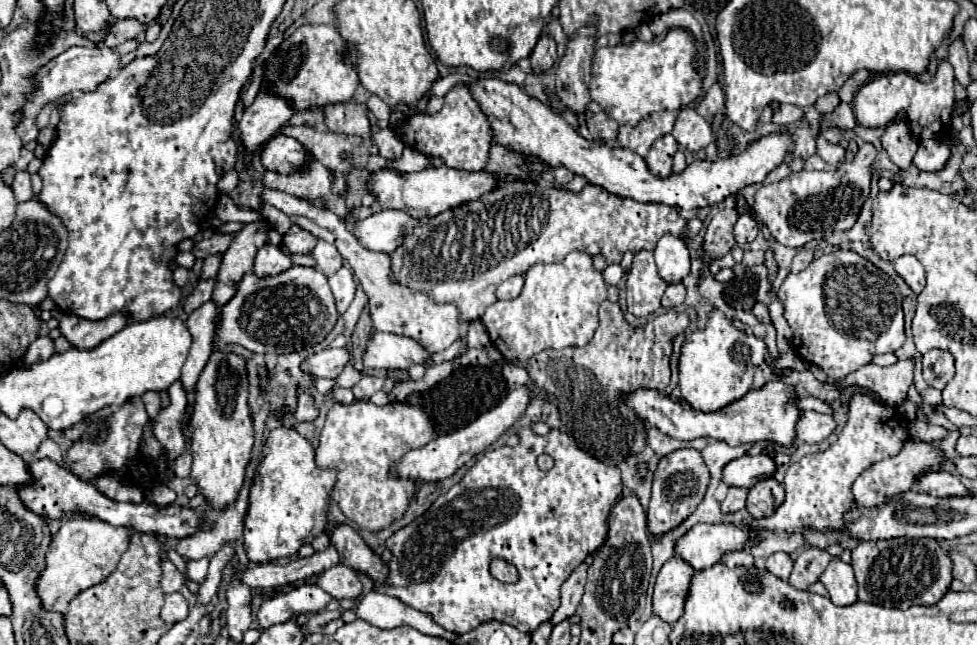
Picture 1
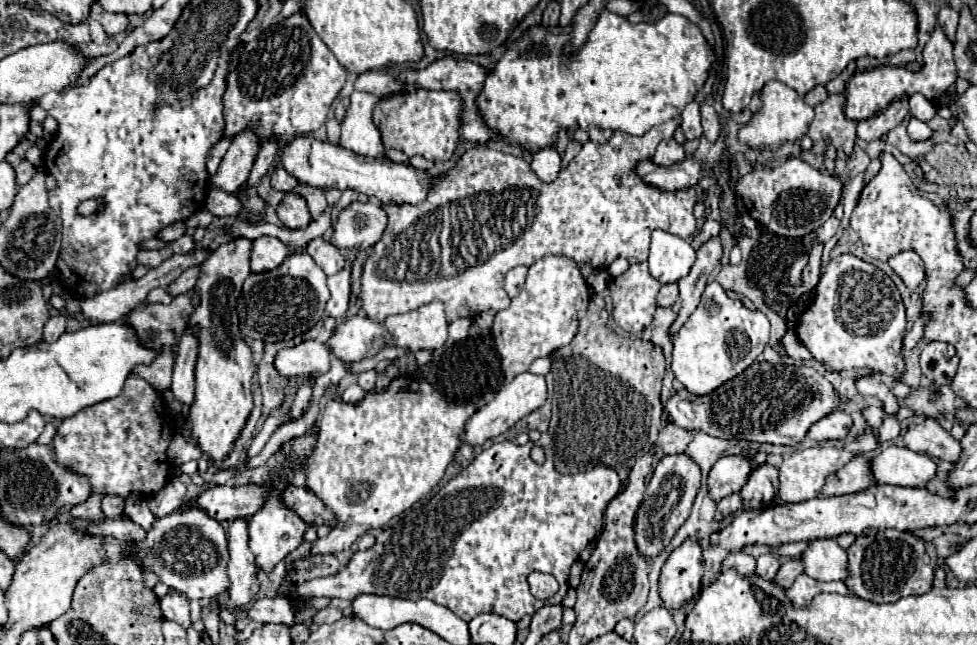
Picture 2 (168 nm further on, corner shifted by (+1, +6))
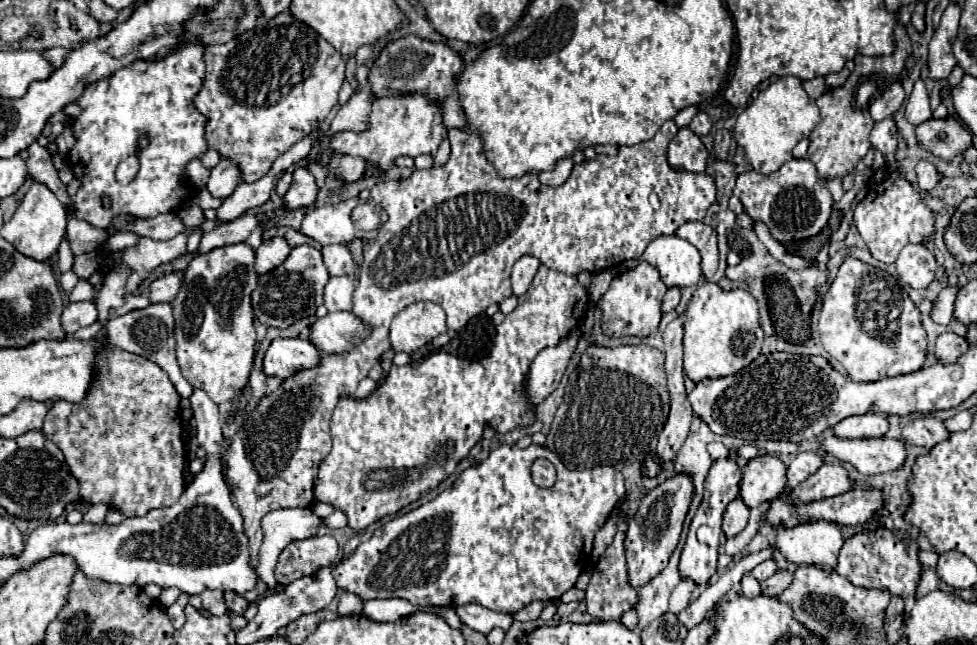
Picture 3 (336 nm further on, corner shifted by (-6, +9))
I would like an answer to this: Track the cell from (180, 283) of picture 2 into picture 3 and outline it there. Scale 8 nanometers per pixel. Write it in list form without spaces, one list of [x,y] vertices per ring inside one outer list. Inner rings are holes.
[[[168,273],[160,279],[154,279],[150,285],[148,285],[148,297],[150,297],[150,303],[168,303],[172,301],[172,297],[176,297],[176,293],[180,291],[180,279],[182,279],[182,273]]]

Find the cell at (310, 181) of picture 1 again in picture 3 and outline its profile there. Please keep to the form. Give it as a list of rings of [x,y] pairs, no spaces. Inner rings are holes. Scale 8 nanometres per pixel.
[[[292,169],[284,171],[284,173],[278,177],[278,181],[276,181],[276,193],[278,193],[280,197],[284,197],[286,191],[288,191],[288,187],[290,187],[290,183],[292,183]]]

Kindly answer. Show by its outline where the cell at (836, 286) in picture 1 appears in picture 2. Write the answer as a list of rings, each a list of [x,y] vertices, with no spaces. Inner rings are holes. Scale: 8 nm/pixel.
[[[841,254],[829,260],[813,298],[805,312],[797,314],[797,336],[815,360],[831,364],[835,370],[871,368],[873,374],[857,380],[861,394],[871,394],[883,402],[883,410],[893,414],[899,402],[891,394],[891,386],[903,370],[901,342],[905,336],[905,308],[893,280],[873,264]]]

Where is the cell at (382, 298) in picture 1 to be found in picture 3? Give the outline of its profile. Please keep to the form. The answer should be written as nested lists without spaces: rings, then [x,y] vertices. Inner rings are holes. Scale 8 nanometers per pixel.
[[[420,301],[408,305],[408,309],[394,317],[390,325],[390,343],[394,351],[412,353],[440,333],[446,333],[444,309],[436,303]]]

